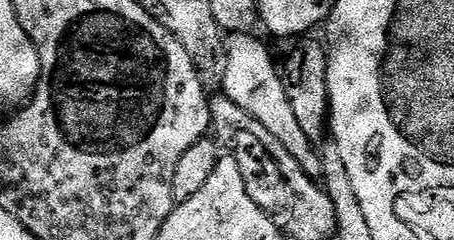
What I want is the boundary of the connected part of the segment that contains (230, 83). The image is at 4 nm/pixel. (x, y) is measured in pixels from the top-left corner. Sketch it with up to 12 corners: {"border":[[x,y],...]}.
{"border":[[255,37],[226,45],[222,91],[249,110],[309,174],[321,152],[285,94],[277,60]]}

